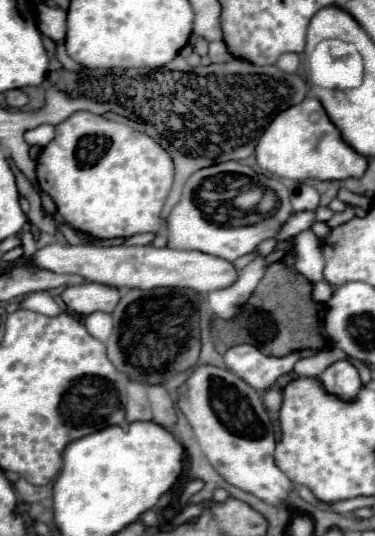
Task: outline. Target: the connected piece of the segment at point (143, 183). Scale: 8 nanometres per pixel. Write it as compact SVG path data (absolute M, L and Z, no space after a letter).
M80 112L56 126L56 138L44 146L36 158L36 178L42 192L54 200L60 216L74 230L94 238L128 238L142 232L162 232L160 214L172 188L174 164L172 158L168 158L168 152L148 134L92 112Z

